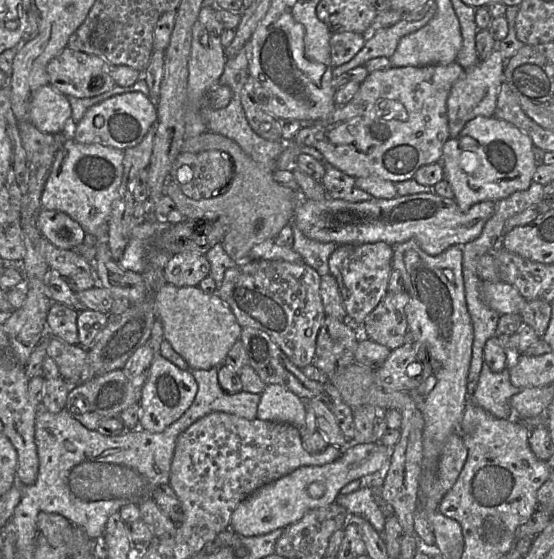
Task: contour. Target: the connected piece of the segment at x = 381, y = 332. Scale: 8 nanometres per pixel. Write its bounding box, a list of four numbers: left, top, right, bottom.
[360,291,409,350]

